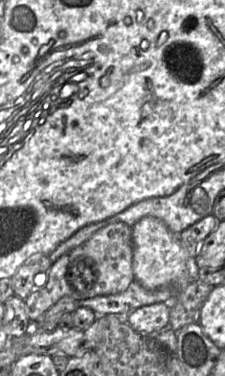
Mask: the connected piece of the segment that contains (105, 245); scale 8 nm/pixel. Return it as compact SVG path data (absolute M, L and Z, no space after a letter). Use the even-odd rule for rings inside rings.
M115 222L99 229L84 244L52 263L44 285L35 288L25 299L28 317L32 322L37 321L65 296L79 301L125 291L134 281L132 256L130 226L123 222Z

